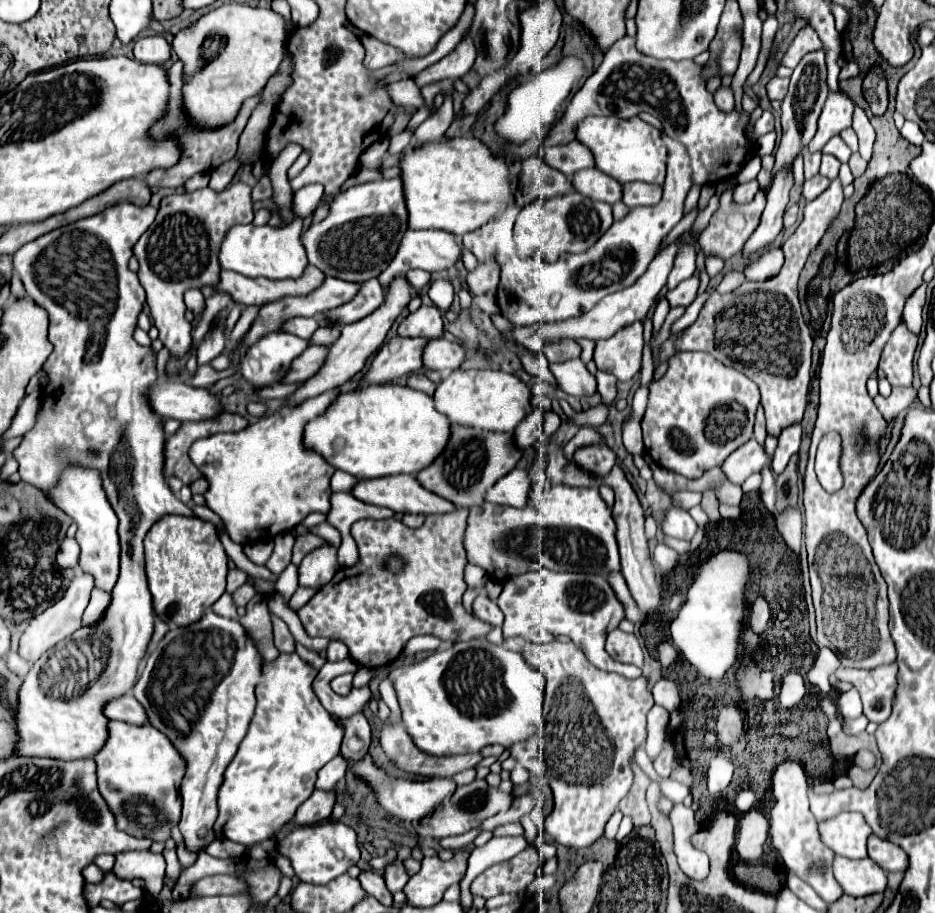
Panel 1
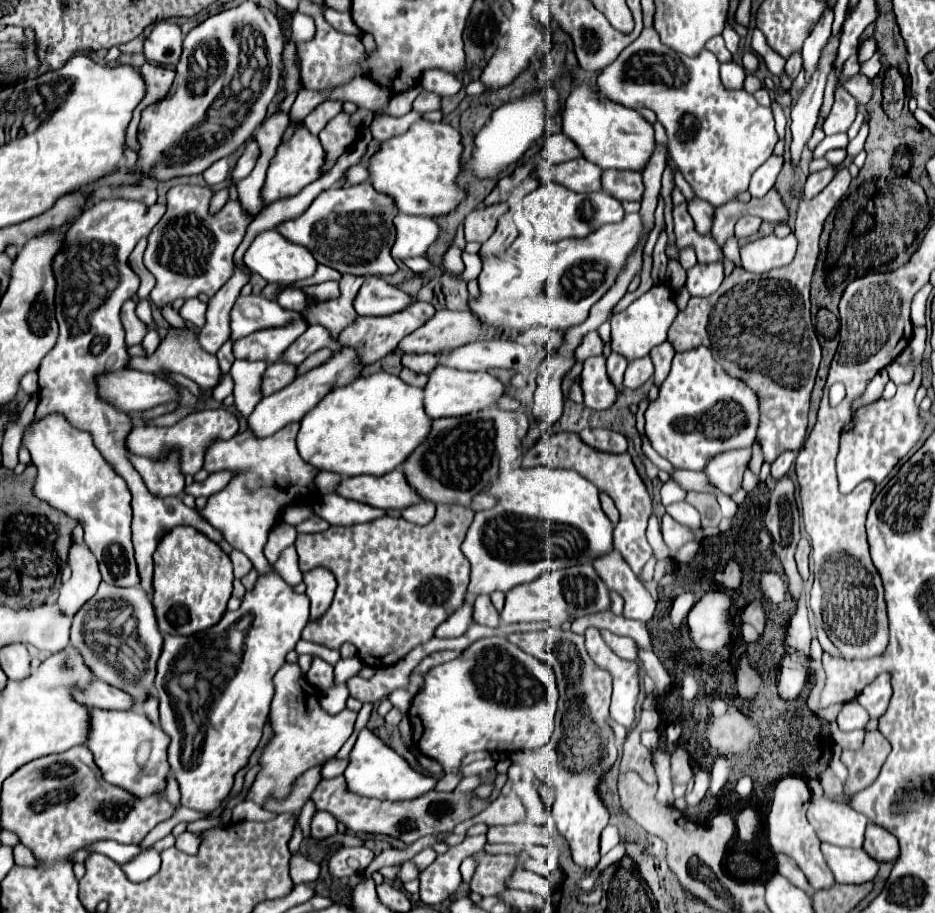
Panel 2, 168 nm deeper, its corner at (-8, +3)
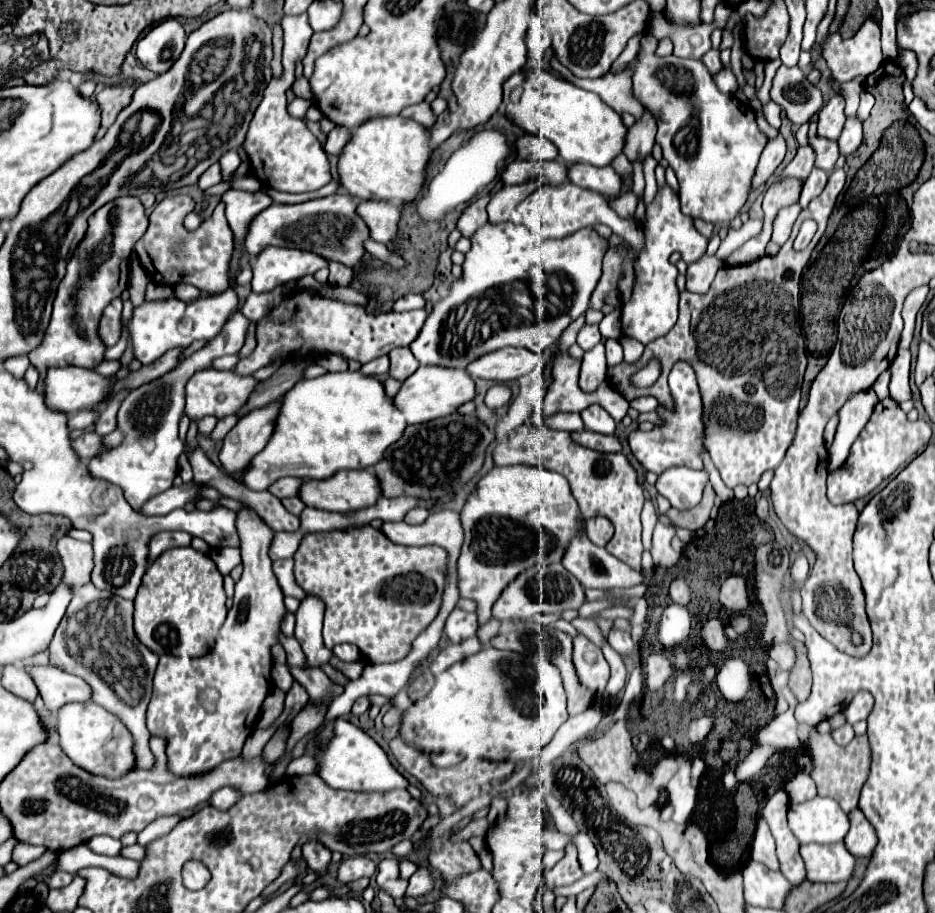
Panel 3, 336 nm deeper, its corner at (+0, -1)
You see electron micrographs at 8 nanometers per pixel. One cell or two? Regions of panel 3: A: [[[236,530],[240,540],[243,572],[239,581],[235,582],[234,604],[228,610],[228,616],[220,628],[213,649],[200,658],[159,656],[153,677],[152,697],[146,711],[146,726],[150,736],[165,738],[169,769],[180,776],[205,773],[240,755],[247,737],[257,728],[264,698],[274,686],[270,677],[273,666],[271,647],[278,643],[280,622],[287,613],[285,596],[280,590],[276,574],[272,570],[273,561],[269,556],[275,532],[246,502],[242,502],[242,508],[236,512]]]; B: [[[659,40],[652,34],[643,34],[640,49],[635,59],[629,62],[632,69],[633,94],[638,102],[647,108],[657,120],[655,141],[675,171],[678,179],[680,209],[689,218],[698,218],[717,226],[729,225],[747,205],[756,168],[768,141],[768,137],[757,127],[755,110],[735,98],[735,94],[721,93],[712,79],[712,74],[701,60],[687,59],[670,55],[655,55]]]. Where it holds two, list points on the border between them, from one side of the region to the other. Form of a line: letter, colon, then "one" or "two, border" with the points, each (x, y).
A: one
B: one

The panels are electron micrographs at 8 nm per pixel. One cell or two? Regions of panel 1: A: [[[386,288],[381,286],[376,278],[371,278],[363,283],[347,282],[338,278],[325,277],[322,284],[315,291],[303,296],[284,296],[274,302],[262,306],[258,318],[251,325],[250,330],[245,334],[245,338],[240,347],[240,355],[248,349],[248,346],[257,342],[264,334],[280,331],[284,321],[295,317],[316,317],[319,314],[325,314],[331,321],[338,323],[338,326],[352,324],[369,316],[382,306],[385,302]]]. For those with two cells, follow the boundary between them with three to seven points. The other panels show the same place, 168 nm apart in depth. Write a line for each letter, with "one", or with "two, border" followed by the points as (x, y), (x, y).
A: two, border (360, 284), (349, 301), (333, 307), (324, 313)

